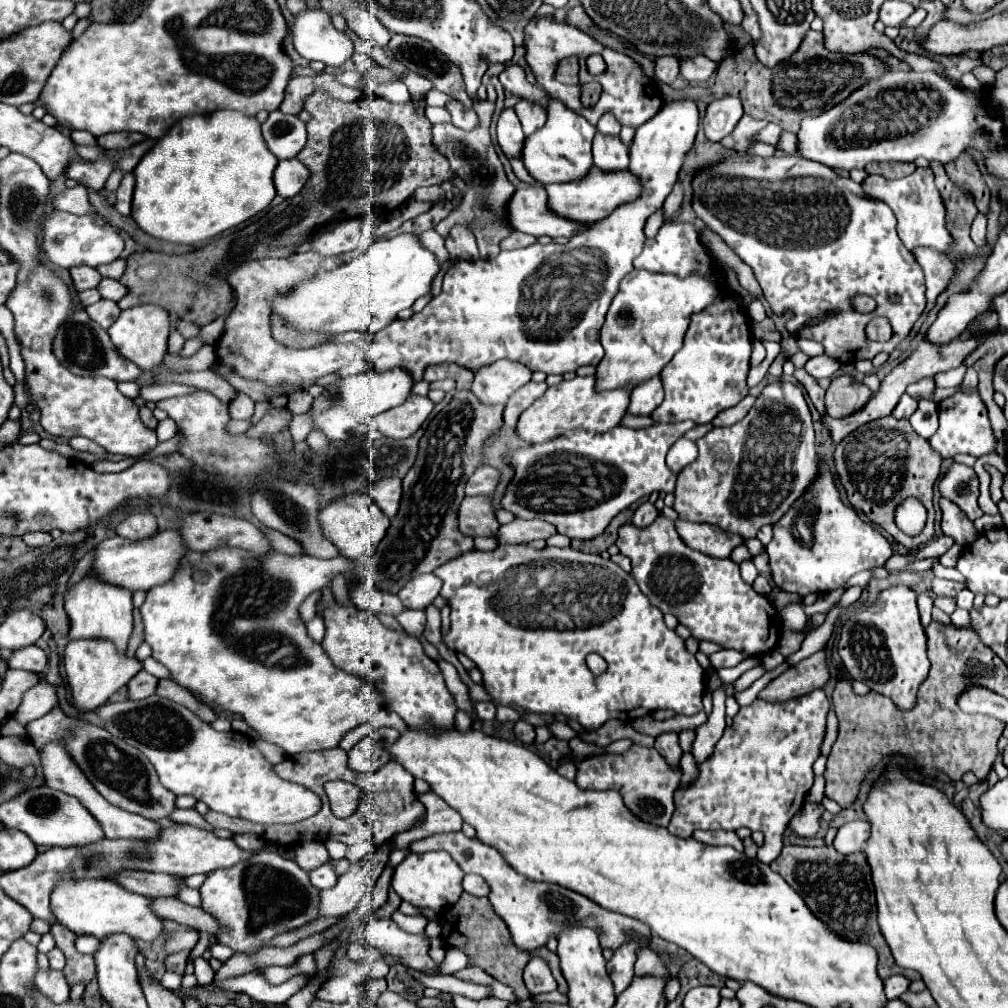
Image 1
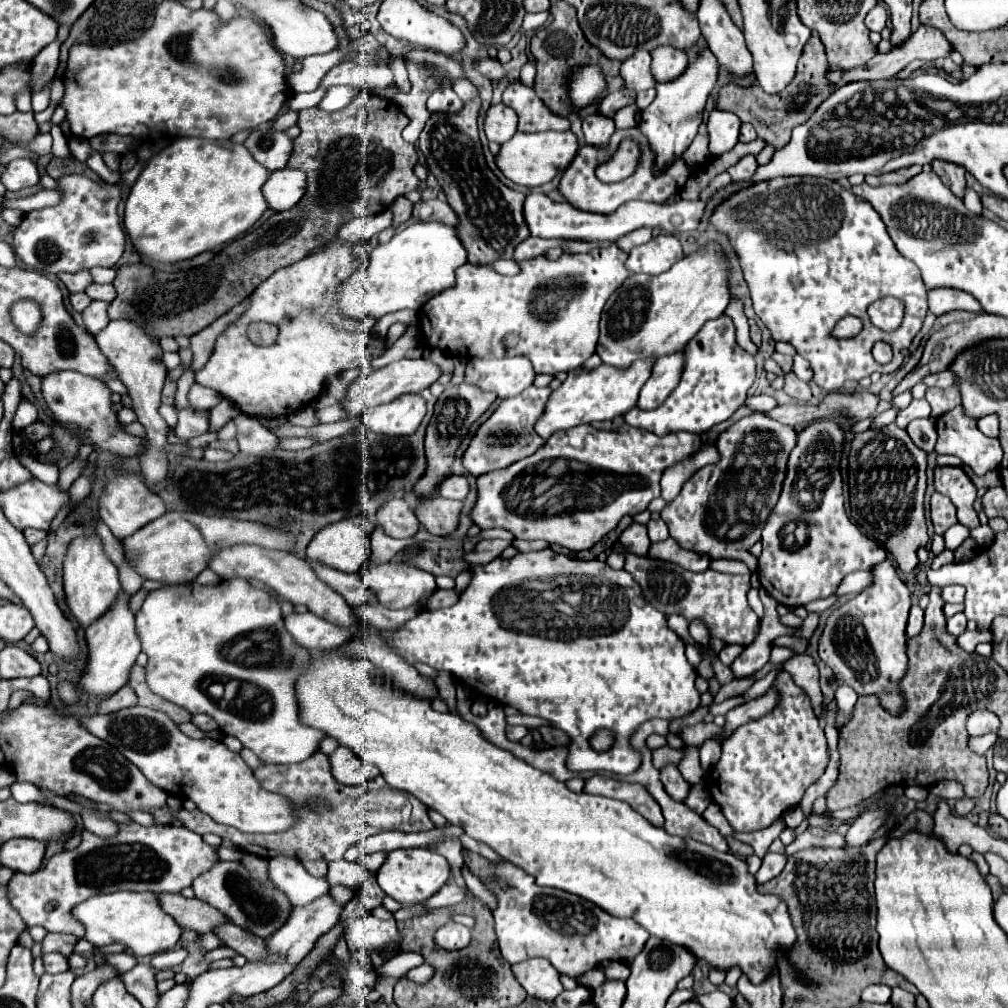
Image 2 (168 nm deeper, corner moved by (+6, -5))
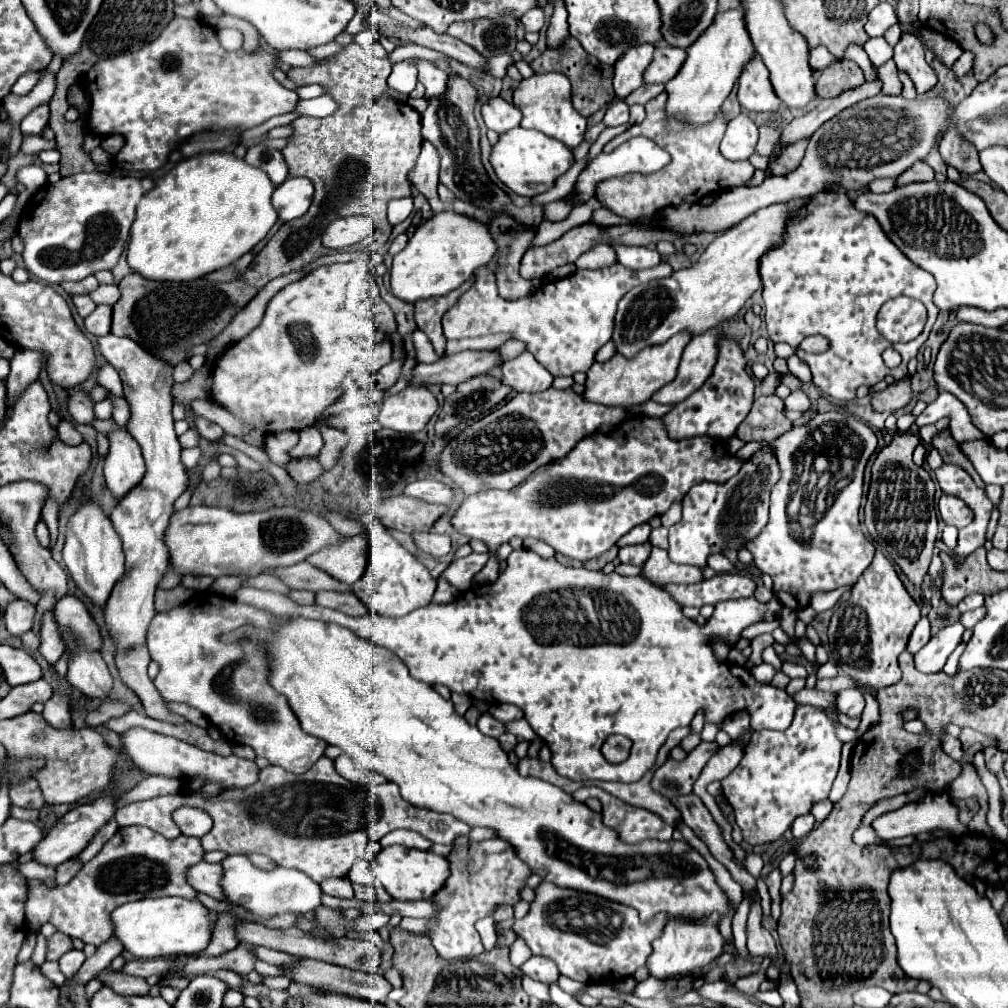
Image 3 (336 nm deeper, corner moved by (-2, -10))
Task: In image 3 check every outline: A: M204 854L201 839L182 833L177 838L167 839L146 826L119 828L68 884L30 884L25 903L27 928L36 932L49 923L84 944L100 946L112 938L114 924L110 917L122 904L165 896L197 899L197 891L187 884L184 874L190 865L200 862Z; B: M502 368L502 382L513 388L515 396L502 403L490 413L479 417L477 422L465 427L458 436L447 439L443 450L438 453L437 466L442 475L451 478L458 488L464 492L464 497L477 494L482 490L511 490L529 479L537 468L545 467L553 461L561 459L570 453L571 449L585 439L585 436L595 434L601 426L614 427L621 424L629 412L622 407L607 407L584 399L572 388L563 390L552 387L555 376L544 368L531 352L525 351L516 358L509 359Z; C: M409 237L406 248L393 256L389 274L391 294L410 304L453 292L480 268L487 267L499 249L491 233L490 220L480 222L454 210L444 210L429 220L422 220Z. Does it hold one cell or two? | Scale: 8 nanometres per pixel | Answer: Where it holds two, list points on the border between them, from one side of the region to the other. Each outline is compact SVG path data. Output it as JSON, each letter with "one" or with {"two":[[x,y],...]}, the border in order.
{"A":"one","B":{"two":[[551,387],[542,391],[519,391],[517,393]]},"C":"one"}

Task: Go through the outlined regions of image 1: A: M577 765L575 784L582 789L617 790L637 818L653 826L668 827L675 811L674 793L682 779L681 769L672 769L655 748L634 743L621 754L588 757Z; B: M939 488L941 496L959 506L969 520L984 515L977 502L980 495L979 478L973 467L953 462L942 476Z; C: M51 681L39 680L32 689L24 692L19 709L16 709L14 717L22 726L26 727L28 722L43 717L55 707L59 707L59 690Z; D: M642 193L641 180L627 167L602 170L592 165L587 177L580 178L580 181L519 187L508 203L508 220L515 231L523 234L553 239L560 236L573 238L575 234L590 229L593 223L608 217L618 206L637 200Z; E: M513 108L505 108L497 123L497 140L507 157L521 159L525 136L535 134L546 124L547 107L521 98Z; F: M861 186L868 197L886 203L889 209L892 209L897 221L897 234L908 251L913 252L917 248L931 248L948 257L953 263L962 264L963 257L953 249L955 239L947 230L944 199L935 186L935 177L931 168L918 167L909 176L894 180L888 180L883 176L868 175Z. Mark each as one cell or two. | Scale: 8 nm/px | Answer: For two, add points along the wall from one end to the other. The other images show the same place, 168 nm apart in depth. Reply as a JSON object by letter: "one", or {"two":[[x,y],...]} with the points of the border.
{"A":"one","B":"one","C":"one","D":{"two":[[544,186],[548,206],[554,212],[560,216],[590,225]]},"E":{"two":[[514,107],[513,109],[525,135]]},"F":"one"}

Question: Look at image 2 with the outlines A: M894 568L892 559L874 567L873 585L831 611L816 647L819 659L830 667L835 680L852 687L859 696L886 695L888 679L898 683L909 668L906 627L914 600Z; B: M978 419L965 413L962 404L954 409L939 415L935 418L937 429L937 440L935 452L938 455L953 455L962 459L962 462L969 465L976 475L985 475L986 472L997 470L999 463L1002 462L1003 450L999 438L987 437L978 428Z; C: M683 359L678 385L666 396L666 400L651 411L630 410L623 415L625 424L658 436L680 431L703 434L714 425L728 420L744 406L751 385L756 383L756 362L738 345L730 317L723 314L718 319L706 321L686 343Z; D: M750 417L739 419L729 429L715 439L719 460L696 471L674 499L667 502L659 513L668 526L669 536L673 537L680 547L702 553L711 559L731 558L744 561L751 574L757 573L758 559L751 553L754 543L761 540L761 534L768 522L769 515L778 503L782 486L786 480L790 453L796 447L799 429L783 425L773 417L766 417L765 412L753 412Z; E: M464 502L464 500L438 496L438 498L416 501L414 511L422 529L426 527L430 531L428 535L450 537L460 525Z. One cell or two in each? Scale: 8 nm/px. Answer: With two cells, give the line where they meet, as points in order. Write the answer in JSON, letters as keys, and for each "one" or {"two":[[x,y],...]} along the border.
{"A":"one","B":"one","C":"one","D":"one","E":"one"}

